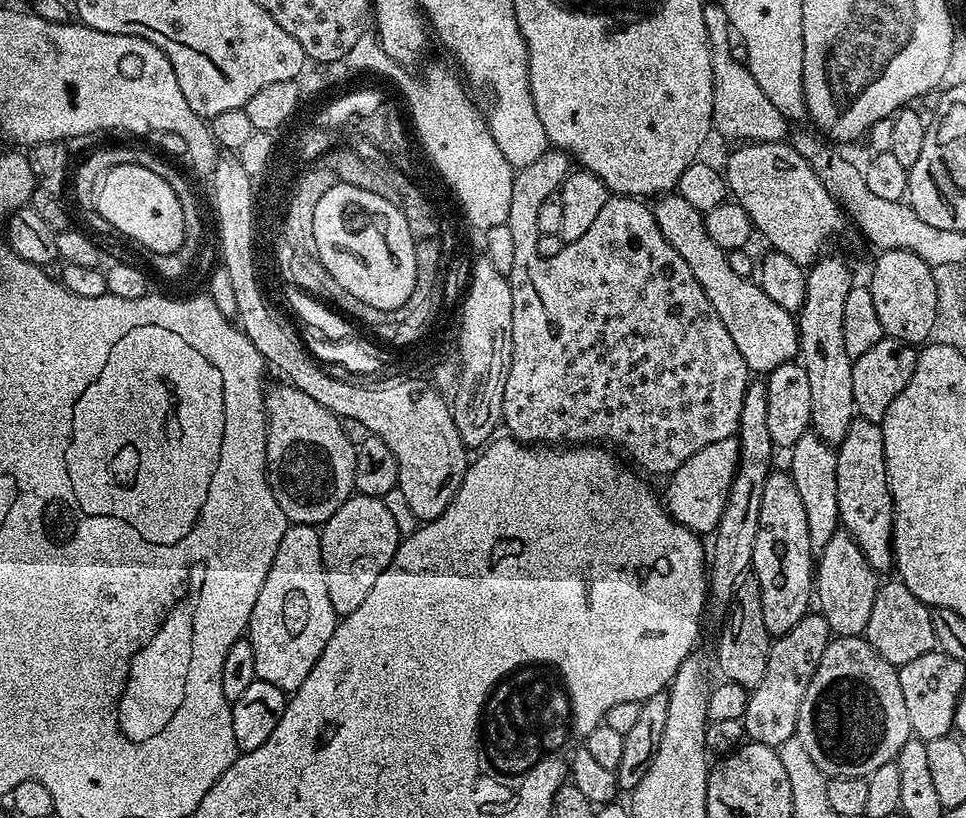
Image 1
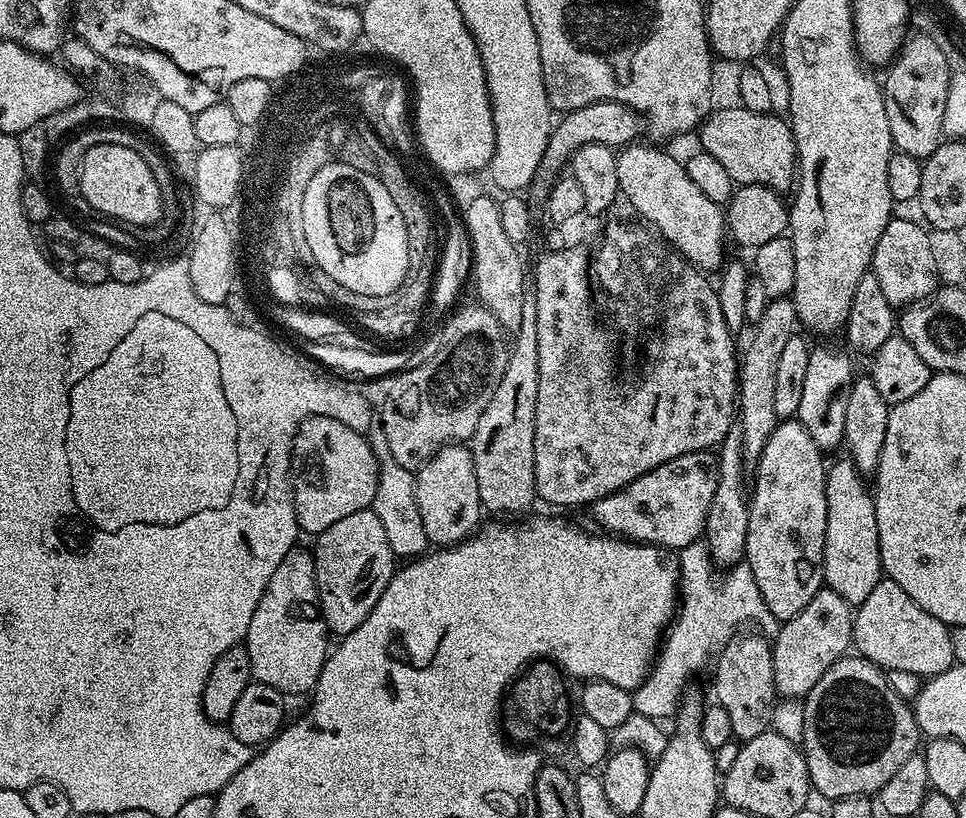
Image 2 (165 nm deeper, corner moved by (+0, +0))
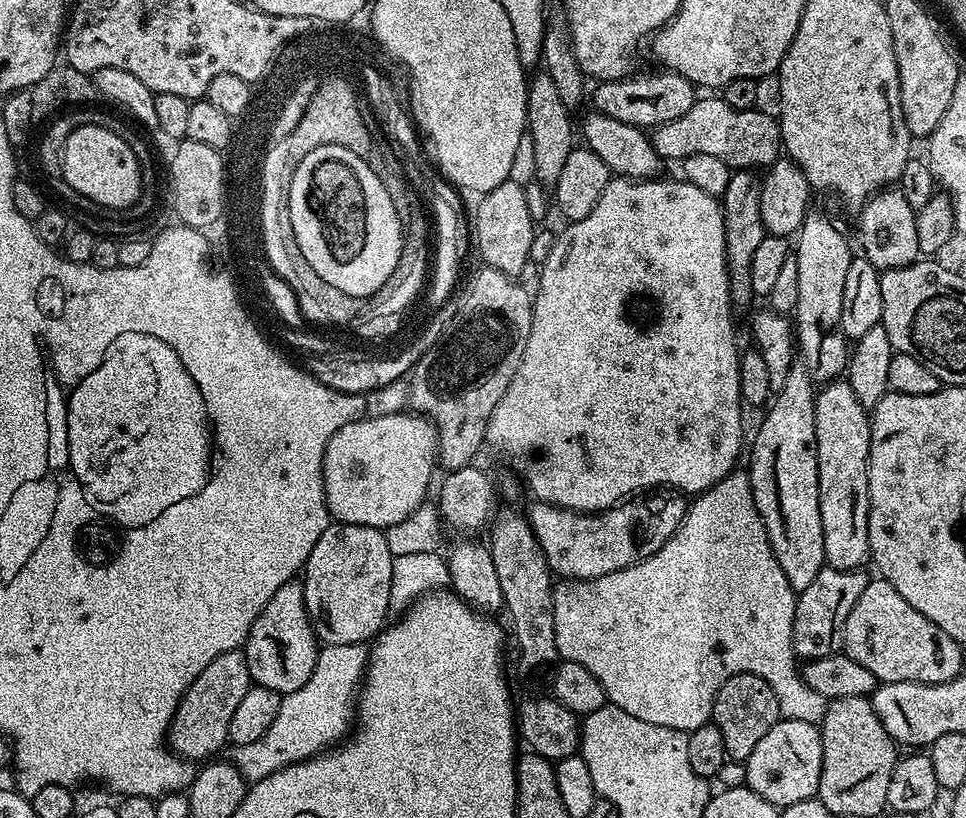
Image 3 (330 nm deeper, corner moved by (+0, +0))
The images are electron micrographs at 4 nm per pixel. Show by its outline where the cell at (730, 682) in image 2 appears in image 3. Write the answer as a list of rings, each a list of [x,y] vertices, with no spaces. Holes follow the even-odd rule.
[[[737,672],[729,675],[722,690],[718,690],[710,720],[718,726],[718,730],[722,730],[725,757],[729,760],[747,762],[750,754],[754,754],[754,746],[762,742],[762,737],[781,718],[778,698],[774,690],[770,690],[768,683],[749,672]]]

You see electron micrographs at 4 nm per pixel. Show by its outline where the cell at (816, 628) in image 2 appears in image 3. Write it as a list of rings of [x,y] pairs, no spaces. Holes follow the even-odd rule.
[[[825,566],[818,578],[810,582],[796,597],[792,645],[801,661],[821,659],[839,653],[844,647],[844,627],[854,602],[858,602],[862,590],[866,590],[870,576],[860,568],[838,570]]]

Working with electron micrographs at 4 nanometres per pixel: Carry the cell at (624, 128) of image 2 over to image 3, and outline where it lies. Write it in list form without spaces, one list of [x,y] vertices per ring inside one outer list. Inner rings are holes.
[[[656,70],[660,72],[644,72],[641,76],[629,74],[622,80],[606,80],[595,85],[596,93],[591,93],[590,100],[593,100],[595,111],[606,114],[610,118],[618,118],[618,122],[632,124],[635,128],[645,130],[655,129],[657,124],[665,124],[674,118],[682,118],[690,106],[694,106],[698,99],[697,89],[690,83],[685,76],[679,72],[671,70]]]

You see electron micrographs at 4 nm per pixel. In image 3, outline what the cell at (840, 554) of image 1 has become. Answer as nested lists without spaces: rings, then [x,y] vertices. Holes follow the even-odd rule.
[[[837,378],[816,393],[814,434],[818,458],[820,513],[824,531],[824,559],[827,567],[838,570],[860,568],[869,563],[868,554],[868,455],[870,454],[869,409],[864,408],[847,379]]]

